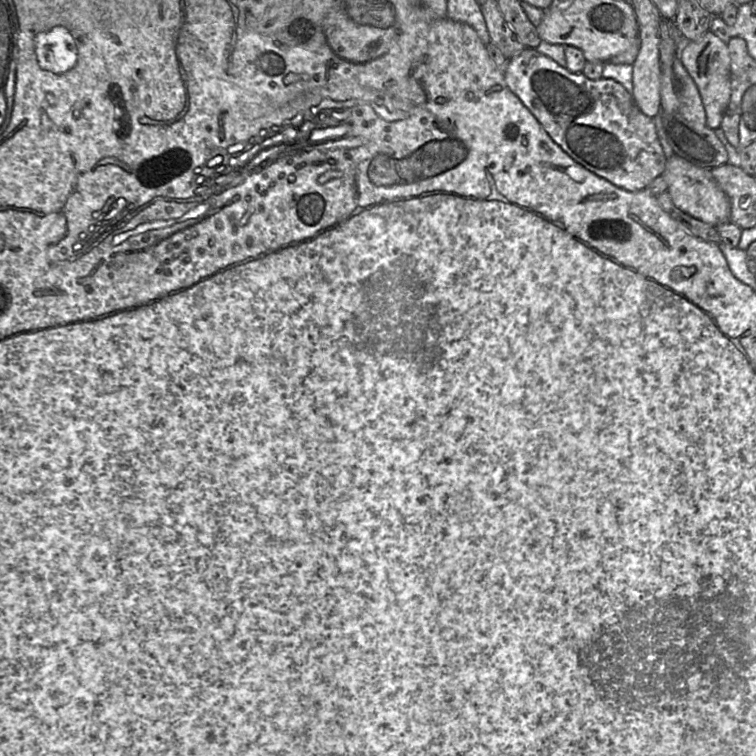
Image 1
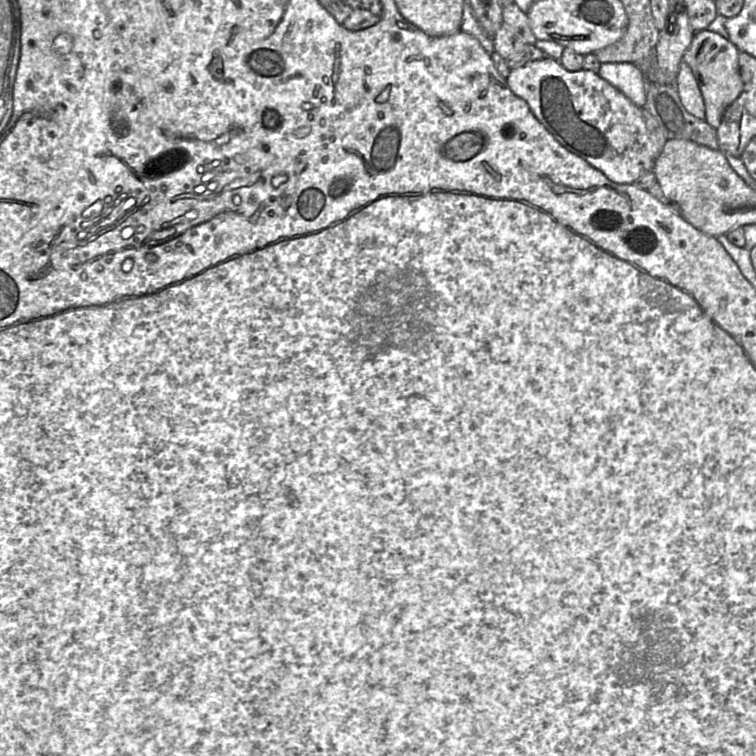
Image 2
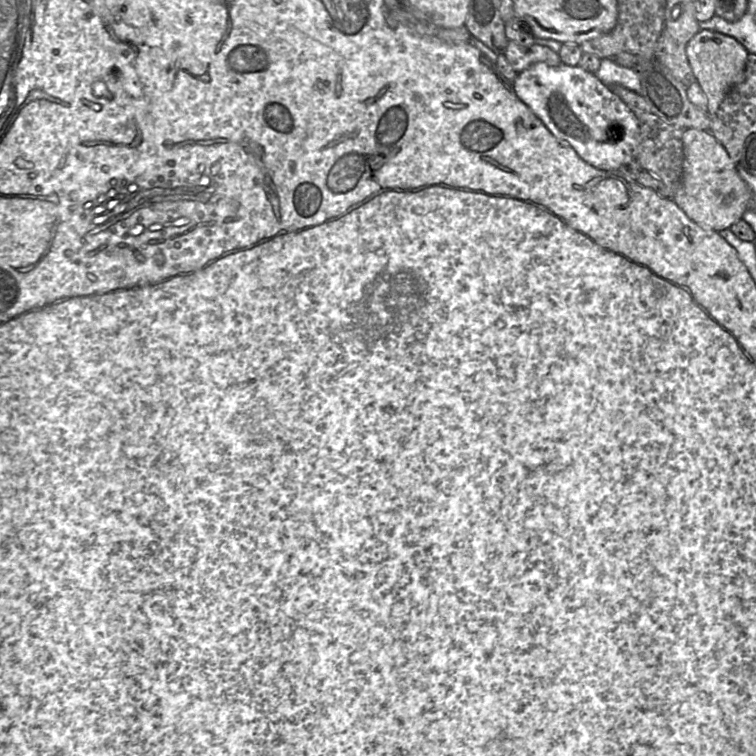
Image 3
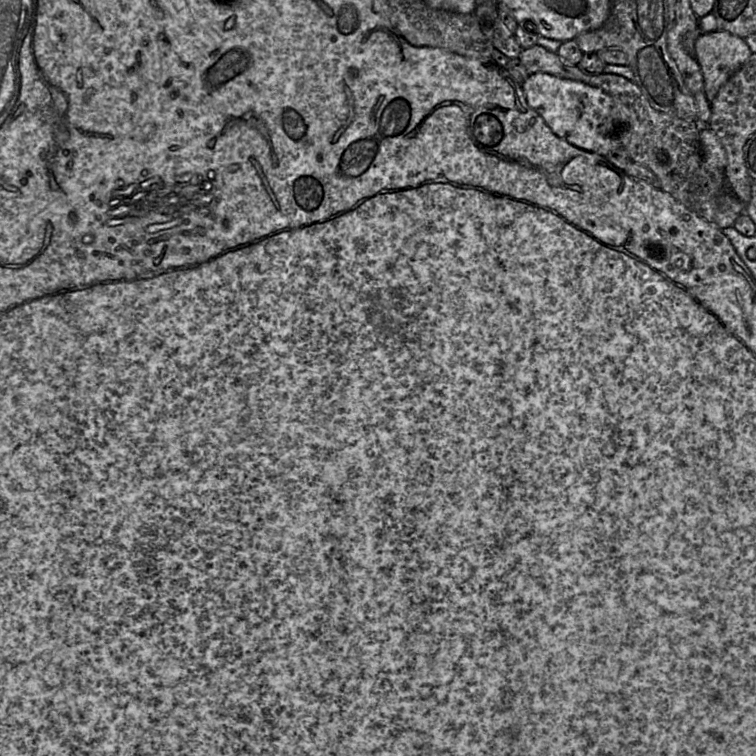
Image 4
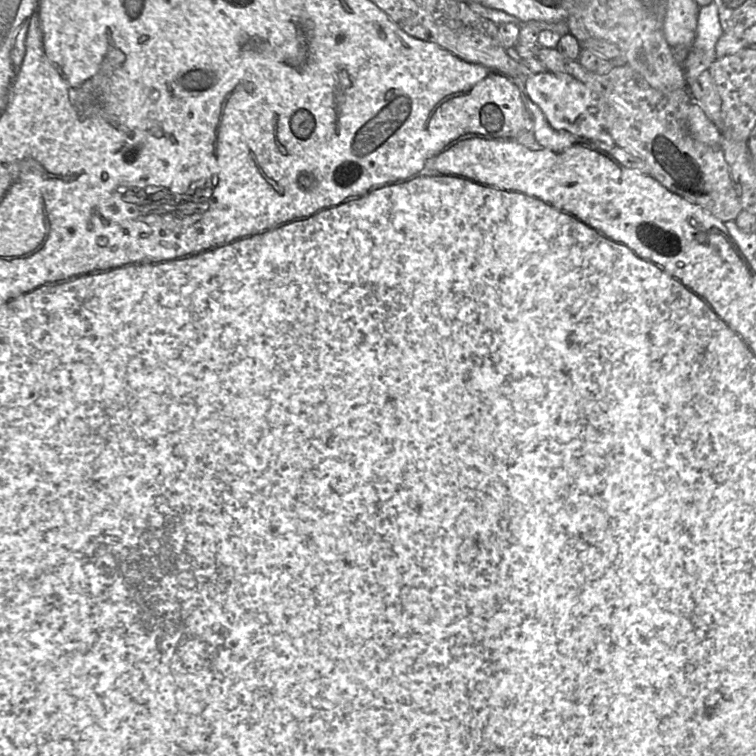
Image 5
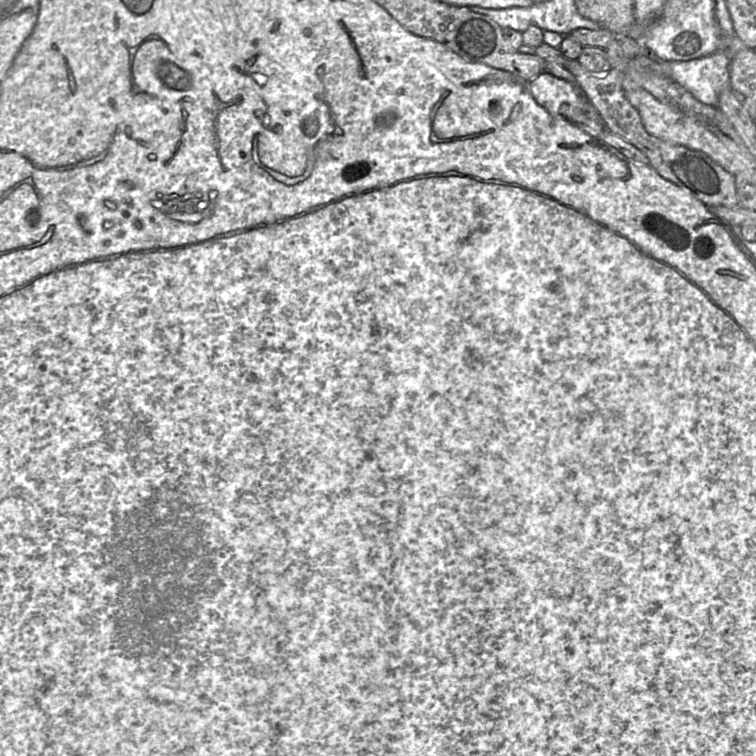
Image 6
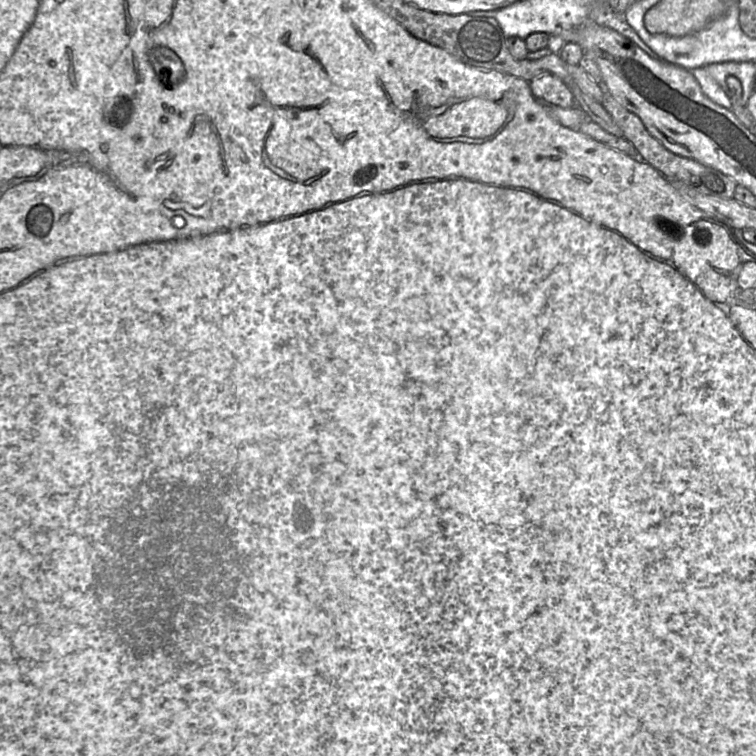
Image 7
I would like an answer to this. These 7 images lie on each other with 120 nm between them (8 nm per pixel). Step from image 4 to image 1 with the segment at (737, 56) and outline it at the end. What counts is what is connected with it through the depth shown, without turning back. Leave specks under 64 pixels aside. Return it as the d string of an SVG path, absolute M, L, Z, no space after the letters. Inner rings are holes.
M707 31L696 41L684 42L678 58L698 88L706 113L706 126L713 130L719 129L731 96L730 57L727 44L711 31Z

